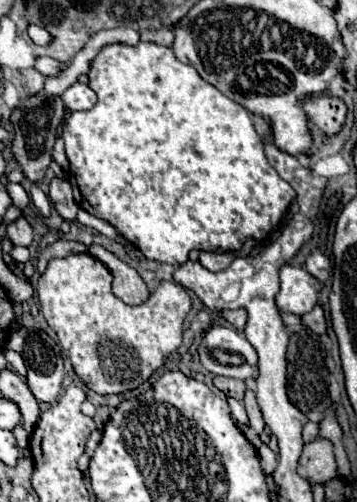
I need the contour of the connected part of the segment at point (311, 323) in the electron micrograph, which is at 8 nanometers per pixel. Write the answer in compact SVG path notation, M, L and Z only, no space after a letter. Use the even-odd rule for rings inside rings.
M317 305L317 307L313 307L313 311L309 311L309 313L301 315L301 323L303 323L305 327L309 327L311 331L317 331L317 335L325 333L325 329L327 329L325 315L323 315L323 309L321 309L319 305Z

